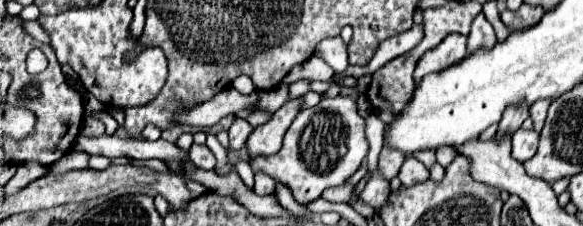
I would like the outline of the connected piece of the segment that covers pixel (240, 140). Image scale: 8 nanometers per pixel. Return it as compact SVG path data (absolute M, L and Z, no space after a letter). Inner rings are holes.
M235 119L229 129L229 149L239 151L251 133L251 125L245 119Z

